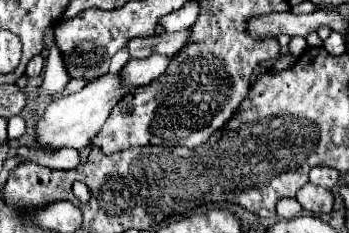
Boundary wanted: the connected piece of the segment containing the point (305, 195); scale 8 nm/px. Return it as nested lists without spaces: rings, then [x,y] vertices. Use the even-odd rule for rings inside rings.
[[[305,184],[297,192],[297,202],[303,206],[303,210],[313,212],[313,214],[331,214],[333,210],[331,190],[315,186],[315,184]]]

